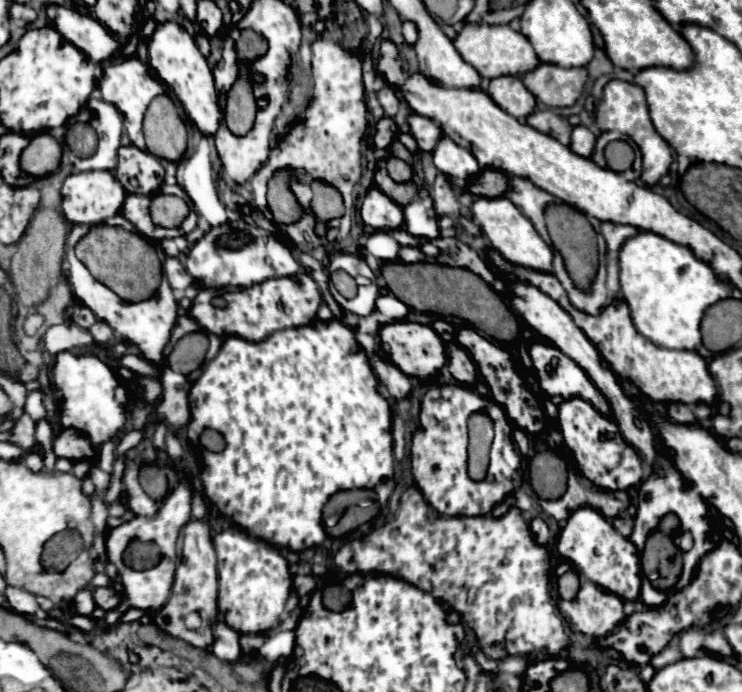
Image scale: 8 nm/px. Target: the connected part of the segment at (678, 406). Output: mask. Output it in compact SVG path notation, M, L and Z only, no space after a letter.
M670 403L668 405L668 417L676 423L696 423L692 407L686 403Z

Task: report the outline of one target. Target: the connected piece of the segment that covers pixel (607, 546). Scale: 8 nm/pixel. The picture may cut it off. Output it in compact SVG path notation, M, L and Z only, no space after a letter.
M592 507L576 509L566 527L560 531L556 551L572 563L572 567L598 587L620 595L624 601L634 601L640 595L640 557L636 547L614 531L614 527Z

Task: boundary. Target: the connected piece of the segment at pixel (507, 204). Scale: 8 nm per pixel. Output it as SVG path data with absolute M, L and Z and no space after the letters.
M478 197L472 205L472 219L474 223L478 221L478 227L482 229L482 233L486 233L492 247L512 265L528 267L542 273L552 271L552 249L542 241L532 223L516 209L516 205L508 197L498 197L498 199Z

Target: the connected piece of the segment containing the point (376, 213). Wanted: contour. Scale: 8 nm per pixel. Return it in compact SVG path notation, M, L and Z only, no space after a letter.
M370 189L360 215L368 227L374 231L394 231L404 223L404 209L398 203L392 203L388 195L384 195L380 189Z

